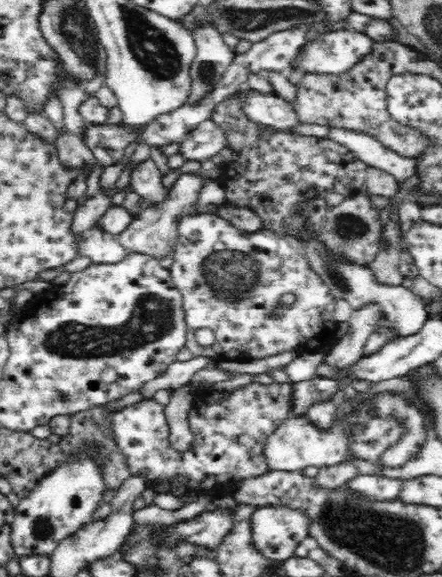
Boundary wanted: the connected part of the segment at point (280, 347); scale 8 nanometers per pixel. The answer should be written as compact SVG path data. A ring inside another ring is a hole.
M215 212L184 215L179 219L177 228L179 228L179 240L172 254L174 262L169 271L173 284L177 286L177 289L182 295L182 308L184 311L184 322L186 323L186 340L184 346L187 347L194 356L211 357L218 360L235 360L241 361L241 363L245 361L245 363L247 363L247 361L251 361L251 359L265 359L265 357L281 355L281 353L287 353L287 351L293 351L293 349L296 351L321 351L325 345L337 341L335 332L338 323L335 322L333 318L336 298L330 292L327 284L323 283L319 276L312 271L312 267L308 264L307 258L303 255L303 252L285 233L277 233L265 227L252 232L243 231L229 223L226 219L219 217ZM287 293L293 293L297 298L293 303L283 304L283 302L281 302L281 296ZM200 328L209 328L214 332L215 341L212 345L201 346L197 343L197 340L195 340L195 332Z

